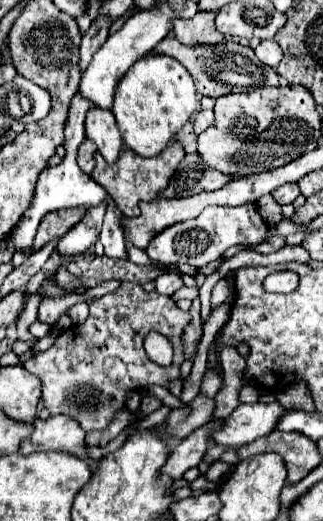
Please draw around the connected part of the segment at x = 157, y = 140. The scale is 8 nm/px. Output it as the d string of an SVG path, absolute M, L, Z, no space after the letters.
M147 54L137 60L117 84L113 114L123 142L143 158L157 156L197 110L197 92L189 72L171 56Z

